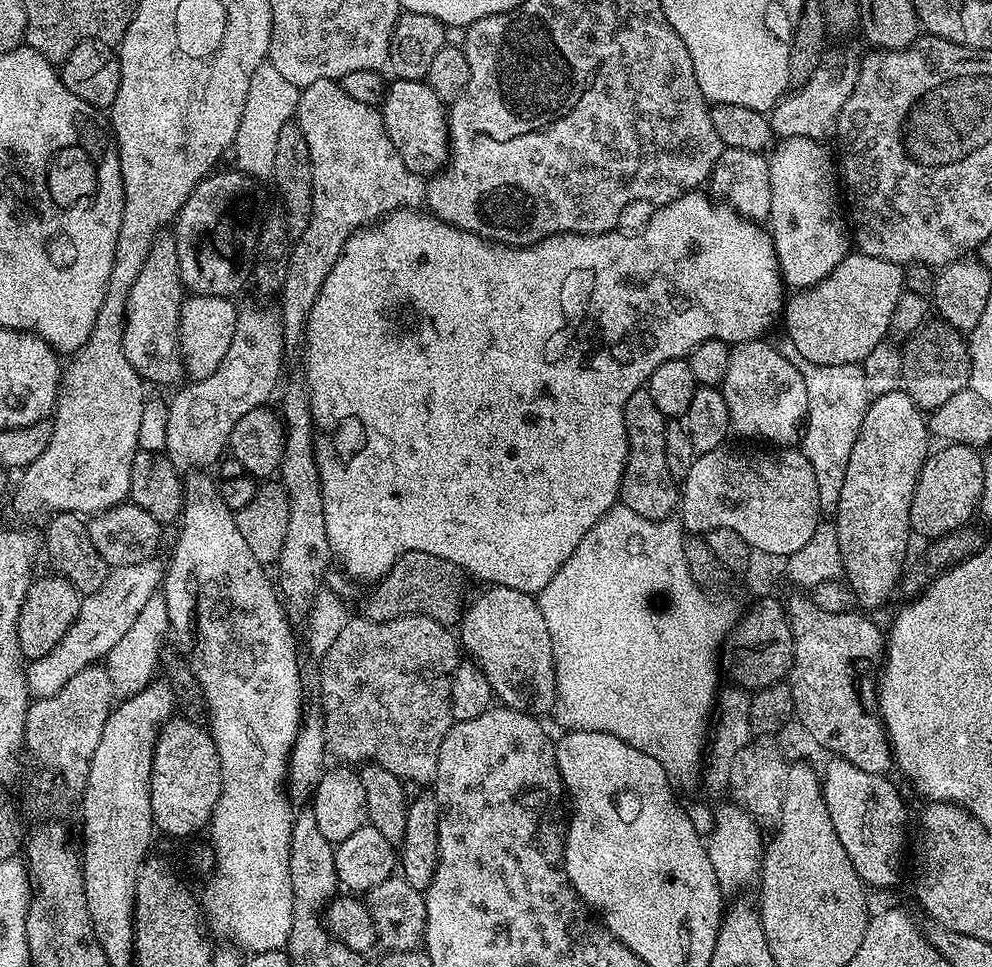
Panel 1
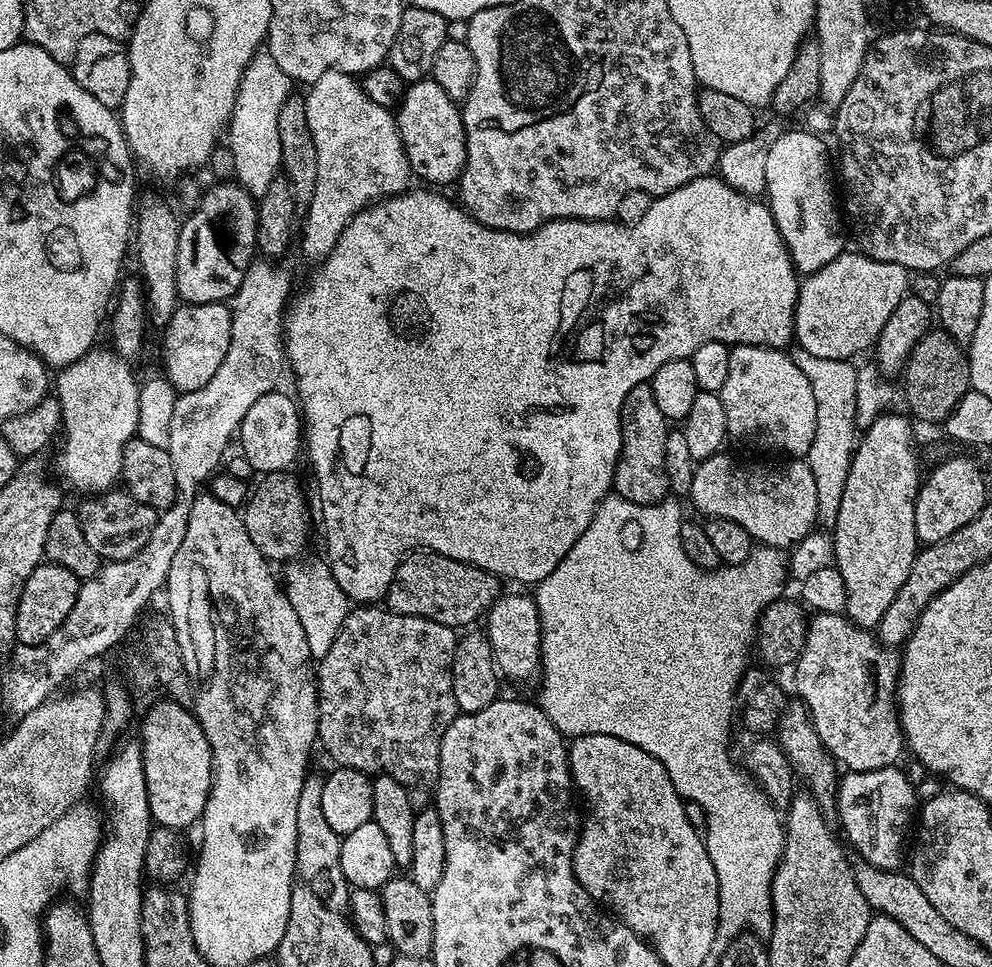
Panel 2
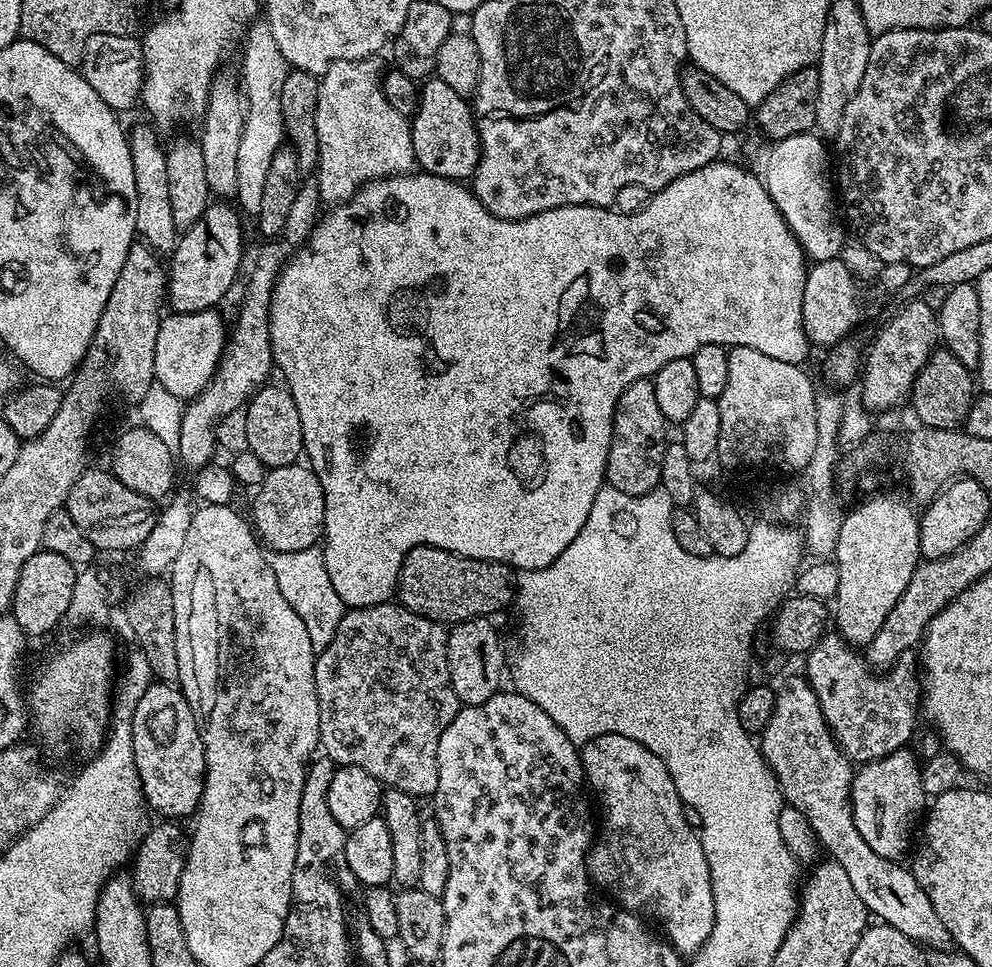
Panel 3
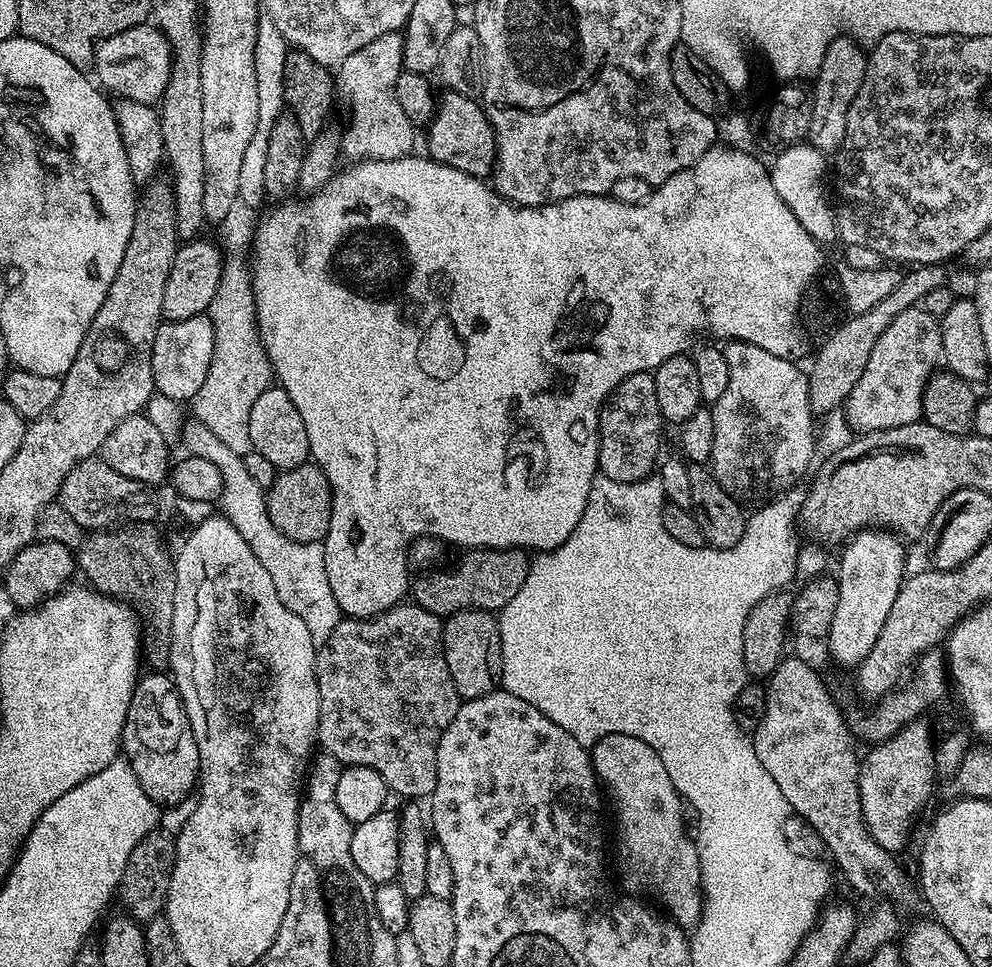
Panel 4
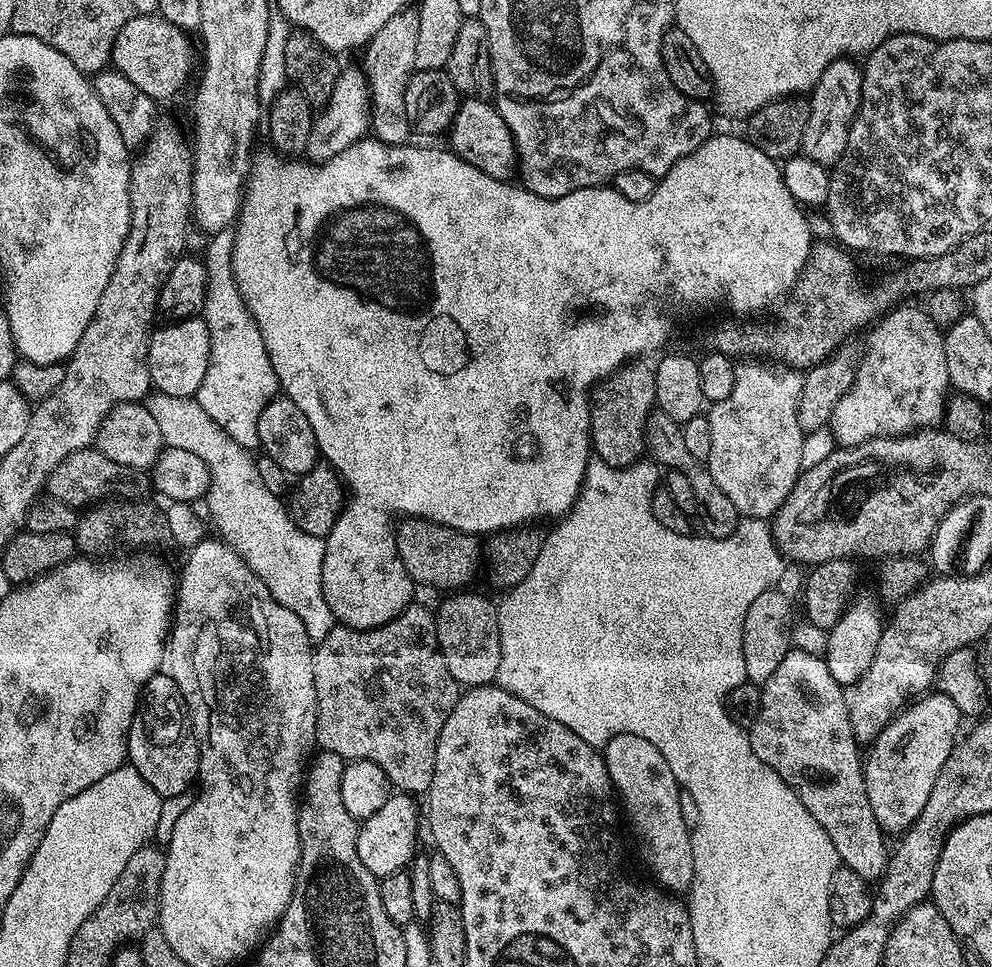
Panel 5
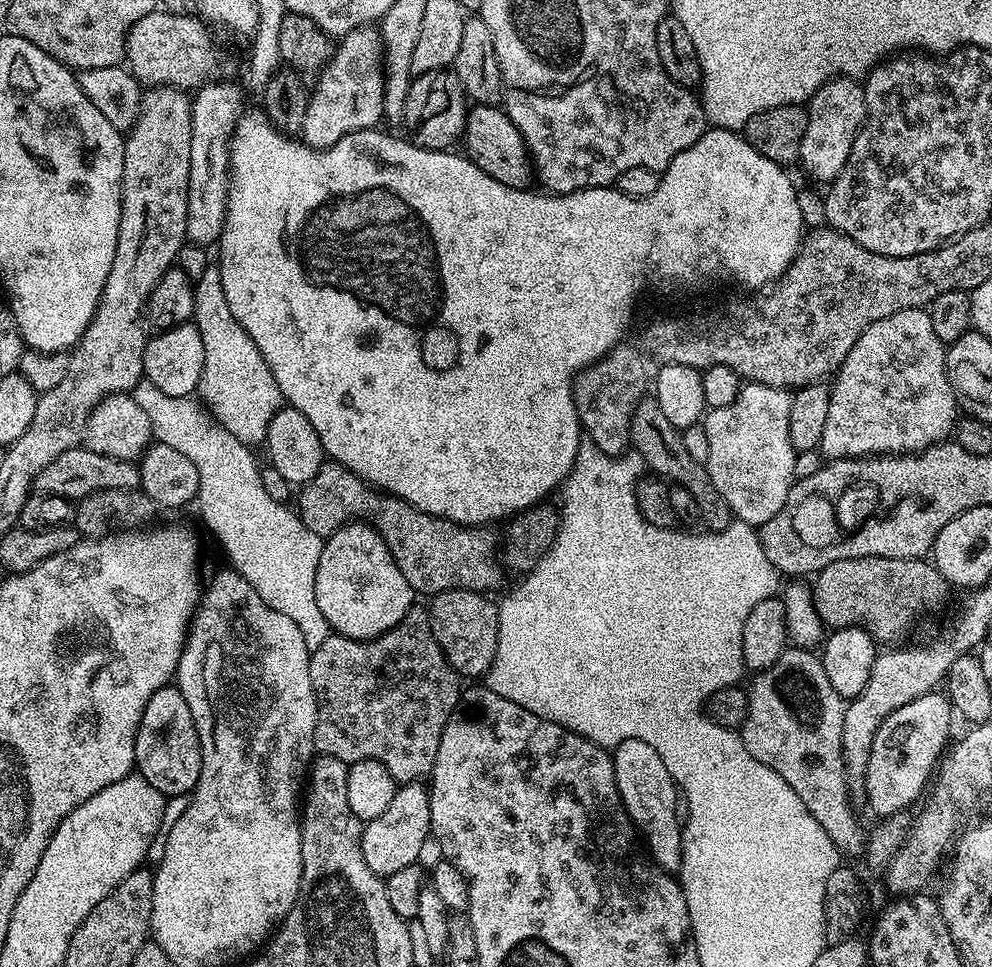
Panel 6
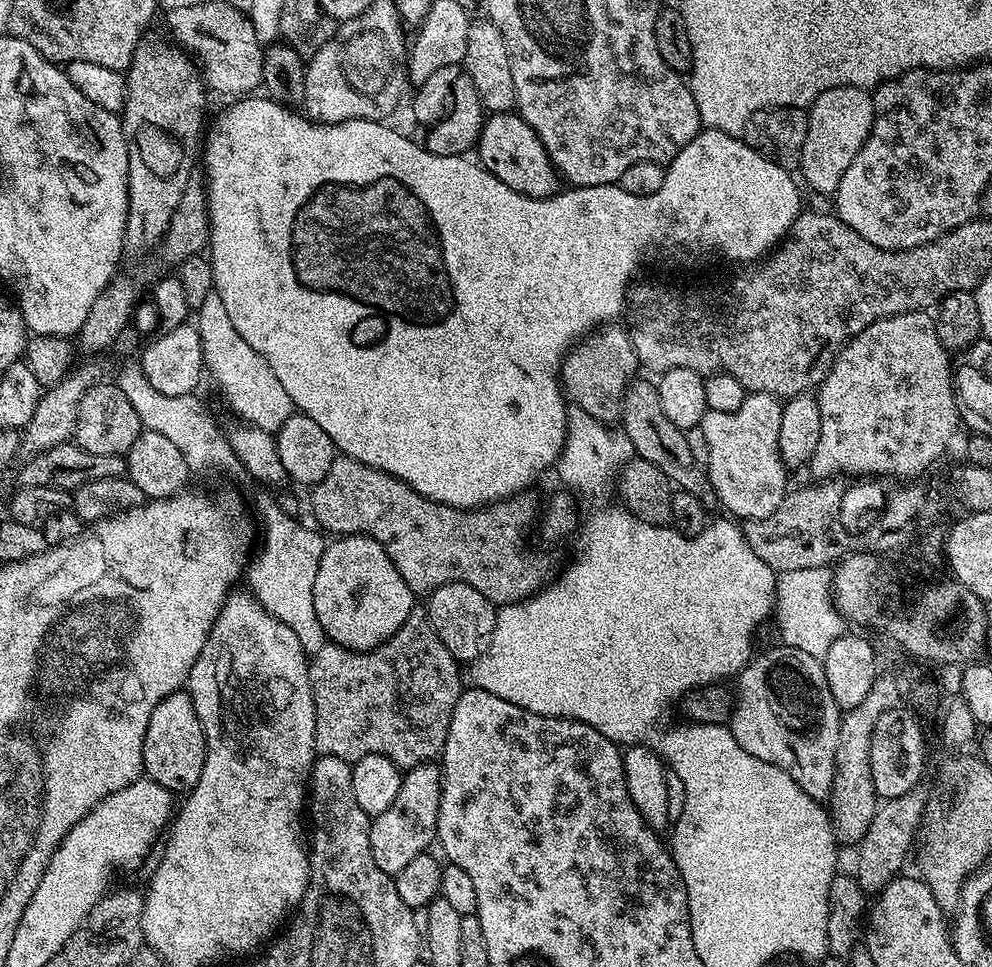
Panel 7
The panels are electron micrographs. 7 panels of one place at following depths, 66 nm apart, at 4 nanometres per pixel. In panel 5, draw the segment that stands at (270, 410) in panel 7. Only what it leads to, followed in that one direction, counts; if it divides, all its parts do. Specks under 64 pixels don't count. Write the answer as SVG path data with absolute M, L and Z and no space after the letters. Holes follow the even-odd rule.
M233 227L213 233L202 258L207 270L207 286L200 318L206 322L210 335L210 359L194 399L230 438L248 451L253 451L260 445L257 430L259 416L269 402L279 395L281 387L266 354L261 331L234 278L235 237Z

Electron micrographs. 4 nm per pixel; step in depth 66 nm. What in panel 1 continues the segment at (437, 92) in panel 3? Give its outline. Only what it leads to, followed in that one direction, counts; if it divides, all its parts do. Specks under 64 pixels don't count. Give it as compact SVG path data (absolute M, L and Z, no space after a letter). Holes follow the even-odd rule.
M396 78L387 85L384 103L379 105L378 111L384 120L384 129L390 142L394 142L394 150L398 150L398 158L406 162L413 176L435 177L448 163L450 151L448 112L438 94L434 94L434 90L430 90L430 86L424 80Z

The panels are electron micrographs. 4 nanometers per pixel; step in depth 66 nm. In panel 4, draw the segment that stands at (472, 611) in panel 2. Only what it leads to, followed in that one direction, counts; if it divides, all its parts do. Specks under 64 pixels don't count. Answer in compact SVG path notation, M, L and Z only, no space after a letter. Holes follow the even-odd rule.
M478 548L468 550L453 568L437 567L419 573L416 585L412 588L411 599L419 608L441 618L452 616L462 610L482 610L499 613L501 608L518 594L530 567L527 551L514 548ZM437 571L437 572L436 572Z

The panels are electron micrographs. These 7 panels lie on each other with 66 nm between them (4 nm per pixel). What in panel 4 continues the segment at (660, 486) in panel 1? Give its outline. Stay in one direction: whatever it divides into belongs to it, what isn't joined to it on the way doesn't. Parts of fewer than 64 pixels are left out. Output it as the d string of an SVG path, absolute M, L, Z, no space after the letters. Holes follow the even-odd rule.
M639 372L626 378L612 391L600 411L599 475L614 478L614 482L638 482L657 471L660 453L658 390L652 372Z

